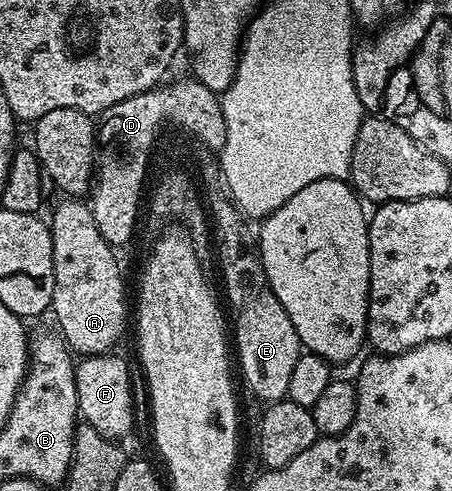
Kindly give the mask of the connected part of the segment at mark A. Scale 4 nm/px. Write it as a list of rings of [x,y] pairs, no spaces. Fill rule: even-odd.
[[[60,199],[52,209],[50,216],[50,228],[52,230],[52,246],[54,247],[54,295],[52,296],[51,316],[56,316],[56,321],[60,324],[59,336],[66,342],[69,350],[76,355],[91,355],[93,353],[106,353],[115,350],[116,340],[124,333],[124,316],[129,316],[130,309],[124,306],[124,277],[120,274],[120,265],[116,262],[117,250],[108,244],[102,231],[98,231],[98,223],[94,223],[94,215],[91,208],[80,199]]]

